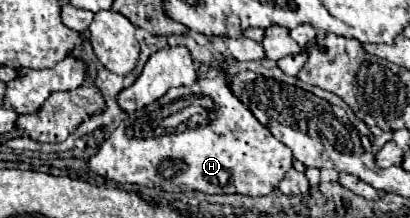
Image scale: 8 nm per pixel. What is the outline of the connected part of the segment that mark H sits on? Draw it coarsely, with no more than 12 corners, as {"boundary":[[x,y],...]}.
{"boundary":[[226,70],[130,112],[90,172],[270,194],[292,150]]}

